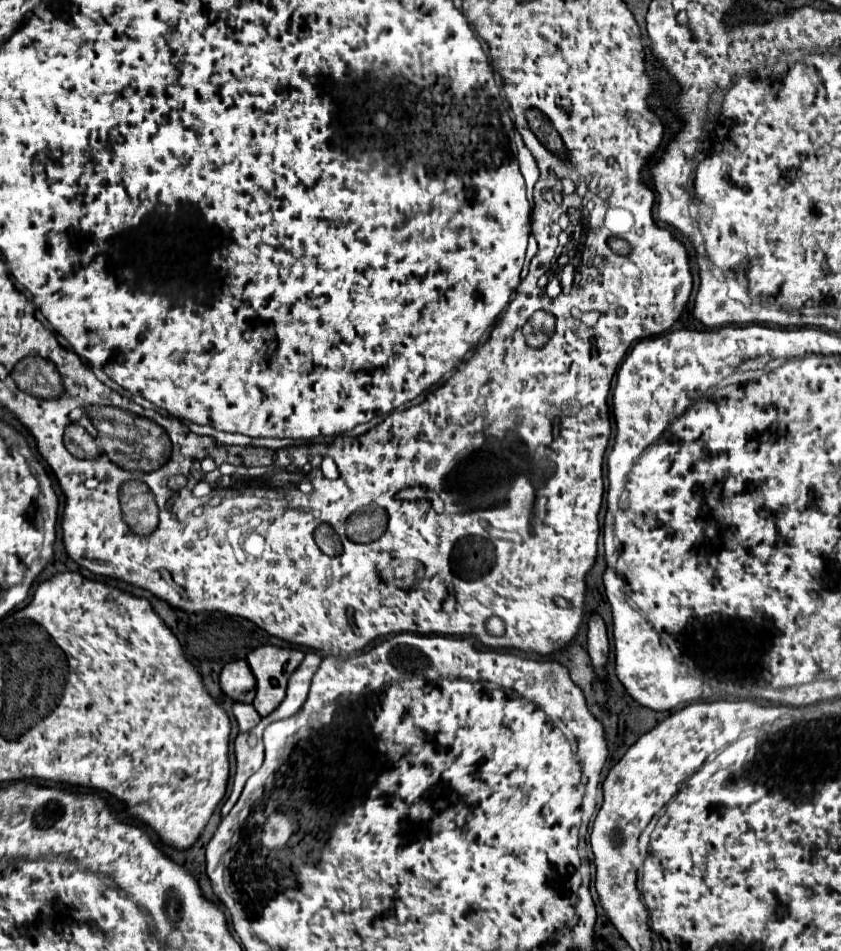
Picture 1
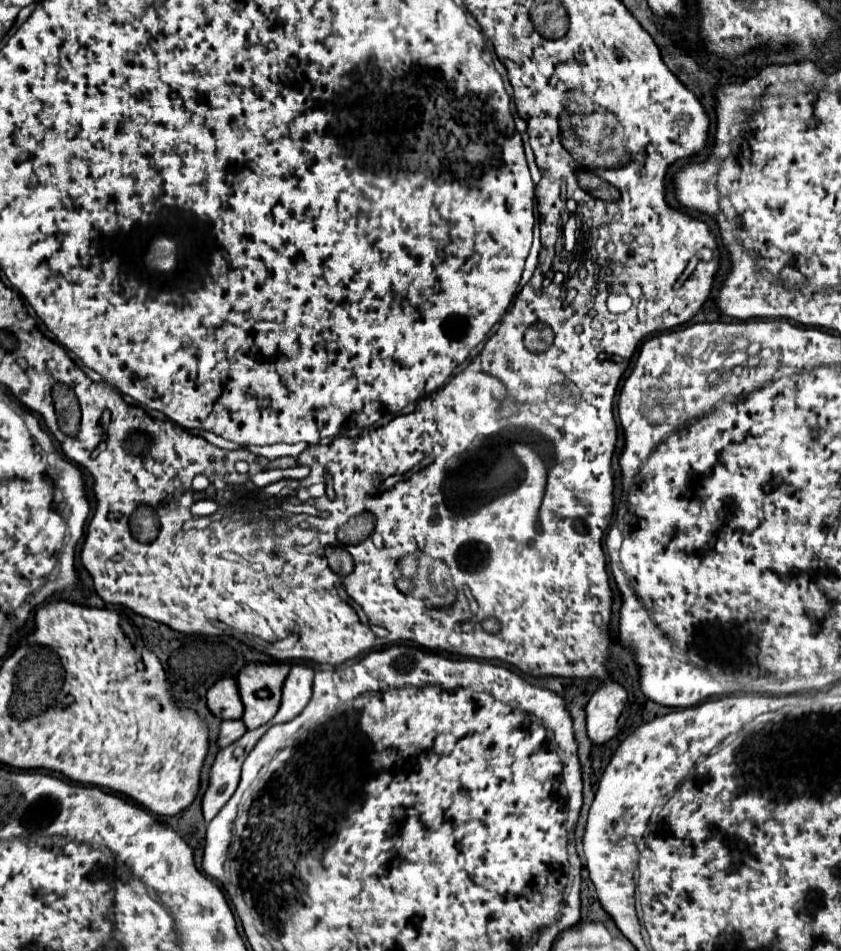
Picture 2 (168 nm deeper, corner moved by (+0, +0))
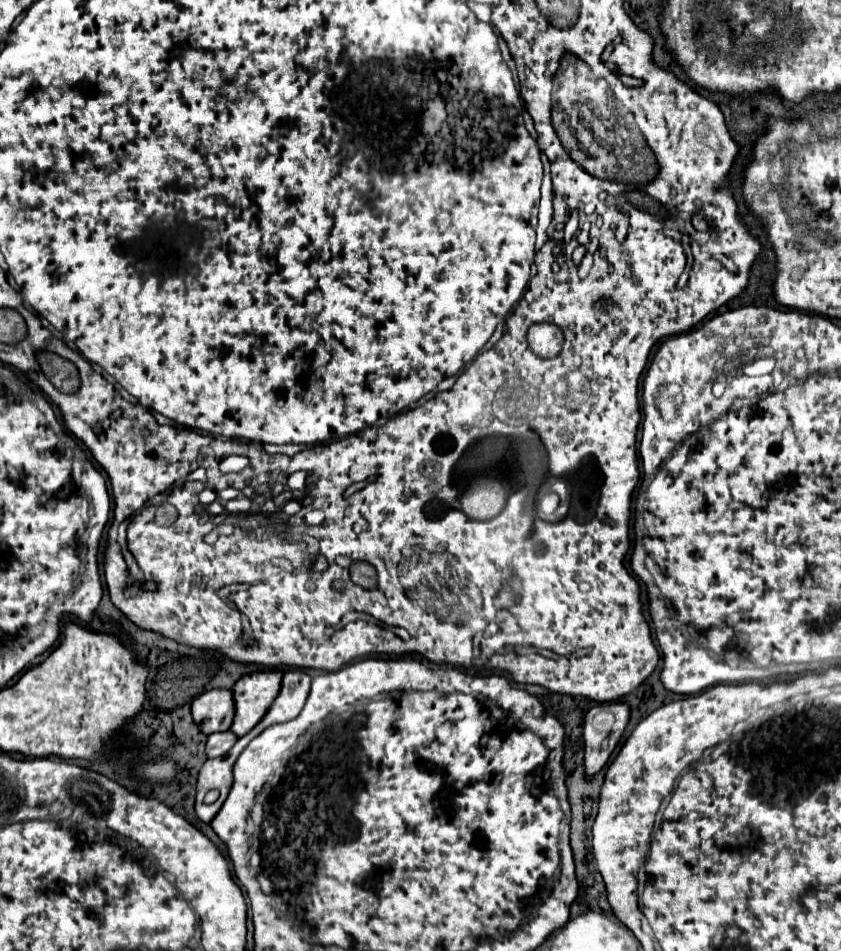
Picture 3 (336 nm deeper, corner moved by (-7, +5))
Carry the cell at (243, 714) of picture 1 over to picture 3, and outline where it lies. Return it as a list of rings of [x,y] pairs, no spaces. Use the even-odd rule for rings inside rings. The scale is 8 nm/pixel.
[[[232,730],[210,734],[210,736],[208,736],[208,742],[206,742],[206,754],[208,754],[208,758],[226,754],[226,752],[234,746],[236,740],[238,740],[238,736],[236,736]]]

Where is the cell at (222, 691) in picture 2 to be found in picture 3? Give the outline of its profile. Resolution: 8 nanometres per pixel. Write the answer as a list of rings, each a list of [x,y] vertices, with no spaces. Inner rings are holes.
[[[208,690],[192,704],[194,722],[204,734],[218,730],[230,730],[234,720],[234,694],[232,690]]]

